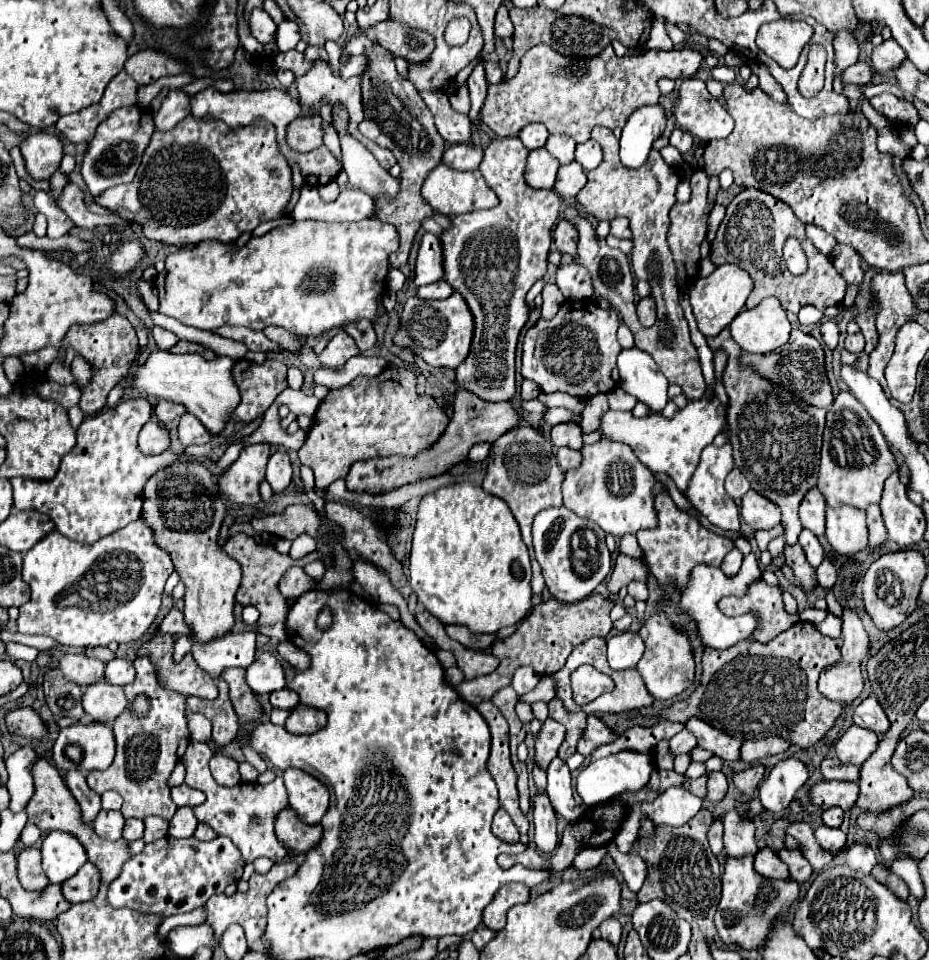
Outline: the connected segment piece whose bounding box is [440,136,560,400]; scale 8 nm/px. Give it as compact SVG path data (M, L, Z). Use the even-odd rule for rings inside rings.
M518 136L510 138L494 138L490 146L484 150L484 158L480 162L480 172L486 184L496 192L500 204L492 210L472 212L452 218L452 228L446 230L440 240L444 248L444 280L460 292L474 316L474 340L468 358L456 368L456 384L470 390L482 400L510 400L516 392L514 384L514 352L522 326L528 320L526 292L532 288L536 280L546 274L546 258L552 244L552 228L560 214L560 200L550 190L536 190L524 182L528 148L522 144Z

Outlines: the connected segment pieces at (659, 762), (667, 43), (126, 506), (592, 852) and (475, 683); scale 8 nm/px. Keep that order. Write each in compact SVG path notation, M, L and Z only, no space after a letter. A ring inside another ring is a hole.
M662 740L656 750L654 750L654 762L658 768L662 770L672 770L672 762L674 762L674 756L668 752L668 740Z
M654 18L652 20L652 32L650 32L650 38L648 42L644 44L644 48L664 48L664 50L670 50L674 48L668 32L666 32L666 20L664 18Z
M146 398L122 400L114 408L98 412L98 416L82 422L72 452L68 452L60 464L58 474L52 480L40 482L30 478L12 478L14 488L14 508L16 510L36 510L48 514L56 524L56 530L76 542L94 544L102 536L108 536L132 520L138 520L142 514L142 488L144 482L156 470L168 468L180 460L200 460L210 456L216 462L228 442L226 438L216 436L206 446L188 446L182 454L174 454L166 450L158 456L144 456L138 446L138 432L150 420L152 404Z
M604 846L584 848L584 850L580 850L580 854L574 858L574 868L576 868L576 870L596 868L596 866L602 862L604 854L606 854L606 848L604 848Z
M590 594L588 598L584 598L582 602L576 602L576 604L564 604L554 598L540 602L512 636L494 642L492 654L496 658L500 658L500 666L488 676L464 680L462 684L456 686L456 690L468 704L476 706L478 702L492 700L492 696L500 688L510 686L512 674L520 666L530 666L538 674L557 672L566 664L567 656L572 648L576 648L580 642L584 642L592 636L604 636L612 630L612 620L610 620L612 606L614 606L614 602L600 594ZM524 628L526 628L526 636L524 636Z

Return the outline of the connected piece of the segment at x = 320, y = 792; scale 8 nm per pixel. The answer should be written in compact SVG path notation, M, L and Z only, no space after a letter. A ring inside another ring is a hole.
M296 768L284 770L284 784L288 790L290 806L306 824L320 824L328 810L328 790L312 778Z

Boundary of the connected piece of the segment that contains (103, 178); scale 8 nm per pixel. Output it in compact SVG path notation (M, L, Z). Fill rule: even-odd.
M130 106L130 108L114 110L96 128L96 136L92 138L92 142L88 144L88 152L84 154L82 176L84 176L84 182L88 186L88 192L92 196L98 196L98 194L102 194L104 190L108 190L112 186L132 182L134 174L140 166L142 152L148 146L148 140L150 140L152 132L154 132L152 116L148 112L144 112L142 108Z

